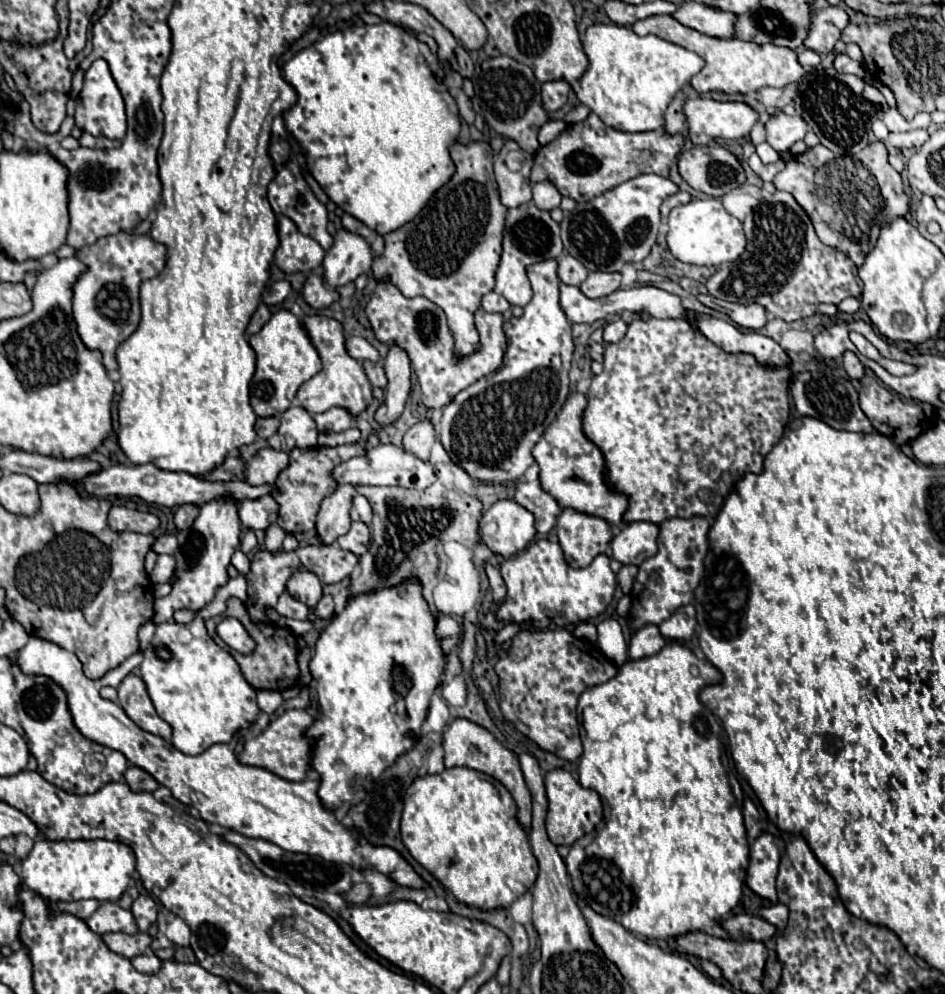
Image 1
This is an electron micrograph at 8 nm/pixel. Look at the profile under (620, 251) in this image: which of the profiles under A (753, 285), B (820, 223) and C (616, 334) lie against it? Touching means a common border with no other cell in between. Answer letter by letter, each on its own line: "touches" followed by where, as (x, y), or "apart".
A: apart
B: apart
C: apart

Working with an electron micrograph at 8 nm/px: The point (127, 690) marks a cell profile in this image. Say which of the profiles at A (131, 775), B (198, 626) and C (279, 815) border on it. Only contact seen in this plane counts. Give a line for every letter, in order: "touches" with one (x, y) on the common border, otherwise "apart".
A: apart
B: touches (153, 705)
C: touches (139, 725)

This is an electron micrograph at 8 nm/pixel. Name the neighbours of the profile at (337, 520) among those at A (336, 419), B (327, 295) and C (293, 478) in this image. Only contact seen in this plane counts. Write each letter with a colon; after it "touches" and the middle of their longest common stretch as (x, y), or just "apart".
A: apart
B: apart
C: touches (320, 505)

